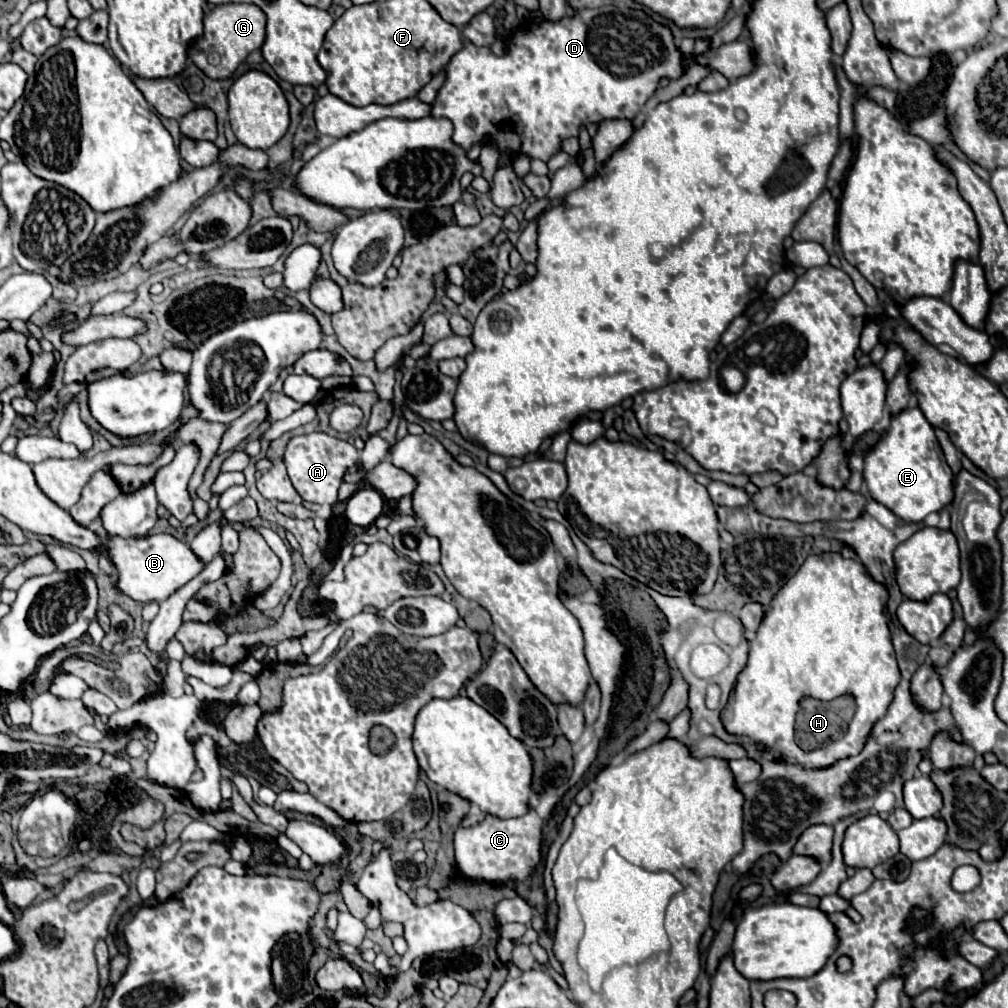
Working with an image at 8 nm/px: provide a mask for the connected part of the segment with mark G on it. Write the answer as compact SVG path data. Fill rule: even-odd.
M222 4L204 16L204 36L188 48L190 60L210 78L228 78L266 40L266 14L256 4Z

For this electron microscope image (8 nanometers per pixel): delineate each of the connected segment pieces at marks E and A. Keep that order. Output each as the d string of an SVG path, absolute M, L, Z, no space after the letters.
M906 408L890 416L890 426L864 458L864 484L880 504L886 504L898 518L920 522L930 512L952 502L952 470L948 468L934 428L920 408Z
M314 432L306 436L294 436L284 454L284 464L288 468L288 476L296 488L296 492L314 504L336 504L338 488L344 482L348 468L356 468L360 464L360 452L348 444L346 440L328 436L324 432Z

